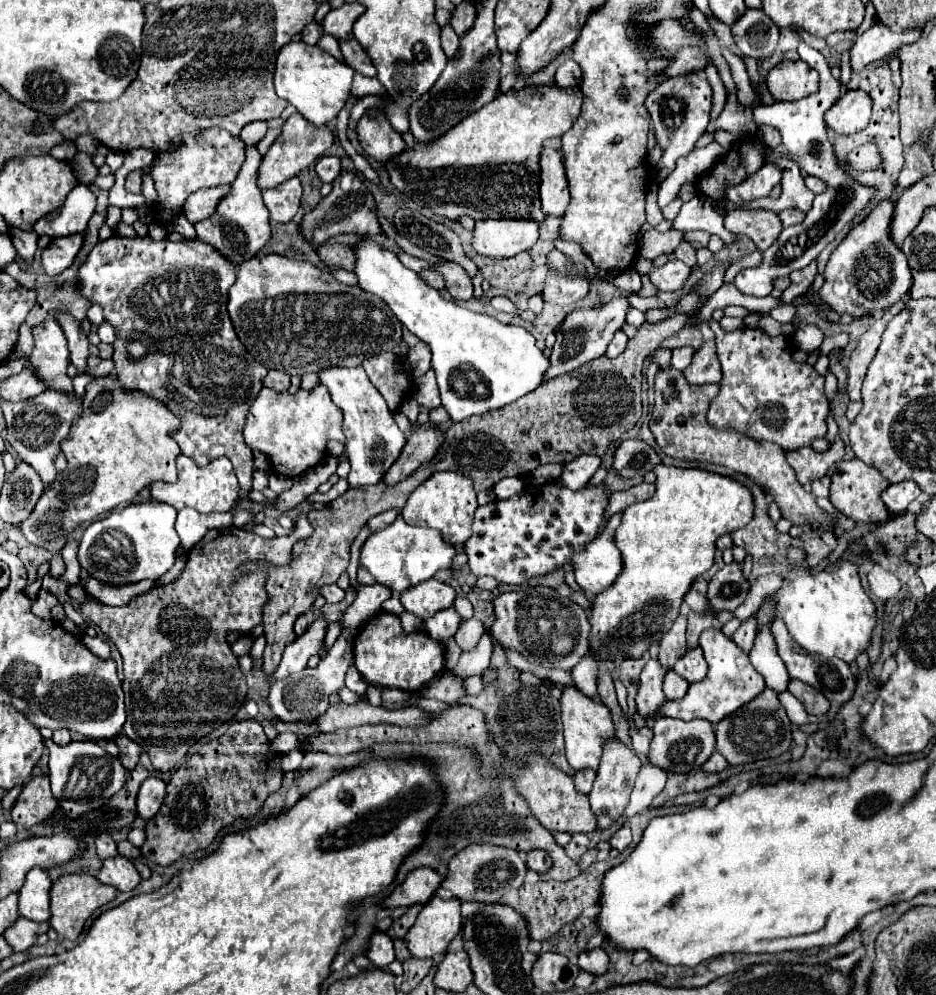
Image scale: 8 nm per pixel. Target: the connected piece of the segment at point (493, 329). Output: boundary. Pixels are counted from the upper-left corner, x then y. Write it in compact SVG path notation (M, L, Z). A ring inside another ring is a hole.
M360 240L354 244L354 250L354 274L358 276L358 286L380 296L398 316L398 320L432 348L432 368L440 386L442 406L448 410L452 422L460 422L474 414L486 414L490 410L512 404L536 390L546 380L550 358L546 358L544 352L536 348L534 336L526 328L502 324L492 316L476 314L458 306L456 302L446 300L416 272L406 268L394 252L386 250L374 240ZM468 370L476 370L476 374L484 378L488 396L460 394L452 388L456 376Z

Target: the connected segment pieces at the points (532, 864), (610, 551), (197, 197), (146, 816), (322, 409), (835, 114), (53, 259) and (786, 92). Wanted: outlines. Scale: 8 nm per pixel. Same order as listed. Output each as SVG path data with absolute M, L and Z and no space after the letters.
M542 850L528 852L526 864L530 870L534 870L538 874L544 874L544 872L548 872L548 868L552 868L552 860L548 858L548 852L542 852Z
M622 513L614 514L604 532L592 540L584 552L574 556L574 576L588 598L612 586L612 582L620 576L622 558L620 548L614 542L614 532L620 526L621 517Z
M218 186L218 188L204 188L192 194L184 206L184 216L196 224L204 218L210 218L216 212L216 206L220 204L220 198L226 198L230 186Z
M154 776L144 780L144 784L140 786L140 792L138 792L138 798L136 798L138 818L148 822L156 816L156 812L160 812L160 806L164 800L164 790L166 790L166 784L162 780L158 780Z
M318 384L312 390L298 390L296 394L290 392L276 392L272 388L262 388L260 394L256 396L254 404L250 406L250 412L246 416L246 424L244 424L244 442L252 448L252 450L260 450L268 456L274 472L282 474L282 476L298 476L302 472L306 472L308 468L316 466L318 462L322 462L328 454L326 454L326 444L330 440L338 440L342 444L346 444L344 432L342 432L342 412L336 408L336 404L332 402L328 390Z
M848 90L826 112L826 126L842 136L856 134L868 126L870 110L872 100L864 90Z
M72 234L64 238L54 238L54 242L42 252L42 264L48 276L56 276L72 266L78 250L82 246L82 234Z
M784 60L768 72L766 86L776 102L792 102L816 94L820 88L818 72L806 62Z

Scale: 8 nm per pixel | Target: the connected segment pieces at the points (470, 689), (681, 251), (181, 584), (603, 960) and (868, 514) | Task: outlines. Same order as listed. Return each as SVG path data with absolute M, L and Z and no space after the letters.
M475 675L468 677L465 682L465 688L467 695L479 694L484 688L481 676Z
M682 240L680 246L674 250L674 258L682 260L688 268L694 268L694 266L698 264L698 262L696 262L696 250L694 250L686 240Z
M226 528L208 532L190 552L186 568L180 578L166 586L152 588L122 608L104 606L98 600L80 602L80 612L96 624L118 648L124 660L124 696L126 696L126 724L124 734L138 742L144 752L154 760L154 768L158 772L170 772L174 766L186 758L188 748L210 734L218 726L232 722L236 712L244 706L246 700L246 676L238 666L238 658L232 652L232 644L226 640L230 632L250 634L254 626L262 622L264 602L268 600L264 590L264 580L268 574L264 570L254 570L242 574L238 566L246 562L268 562L274 566L286 566L292 562L292 546L300 540L300 532L292 532L290 536L278 536L274 540L260 538L254 532L244 528Z
M604 948L584 950L578 956L578 966L590 974L604 974L604 970L608 970L608 954L604 952Z
M858 458L854 460L842 460L836 466L836 472L832 474L832 488L830 488L830 502L834 504L834 508L842 514L846 514L848 518L852 518L854 522L864 522L864 524L872 524L872 522L886 522L890 518L888 508L882 502L882 492L890 486L890 482L874 468L868 466L864 462L860 462Z

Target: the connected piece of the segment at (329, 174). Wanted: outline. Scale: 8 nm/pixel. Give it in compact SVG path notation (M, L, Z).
M324 156L316 162L316 172L322 178L322 182L334 182L340 176L340 158L338 156Z

